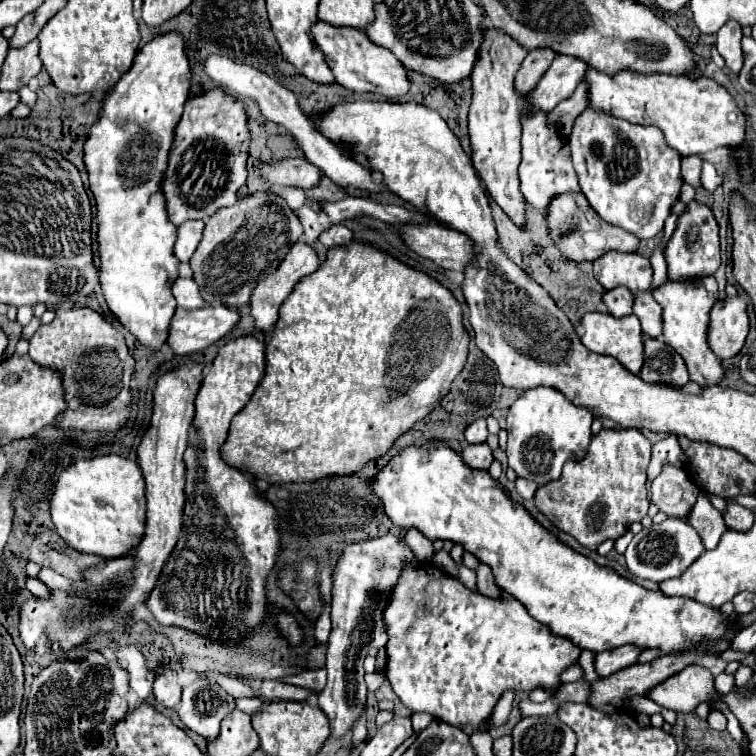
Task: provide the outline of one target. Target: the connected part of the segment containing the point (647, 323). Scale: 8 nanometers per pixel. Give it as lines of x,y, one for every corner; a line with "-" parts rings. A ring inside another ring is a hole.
643,291
643,293
637,293
635,295
633,313
641,321
645,335
649,335
653,339
661,339
663,337
661,307
659,307
659,303
653,299
653,295
649,291

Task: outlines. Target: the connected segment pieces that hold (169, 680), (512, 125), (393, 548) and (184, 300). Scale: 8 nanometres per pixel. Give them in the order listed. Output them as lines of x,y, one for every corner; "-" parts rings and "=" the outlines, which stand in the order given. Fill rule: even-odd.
167,669
155,683
153,683
153,695
155,699
167,707
167,709
175,709
181,701
181,685
177,683
175,671
=
495,27
485,31
485,41
479,49
479,61
473,67
471,83
473,83
473,101
469,107
469,143
471,143
471,159
477,175
481,177
485,191
489,197
507,213
507,217
517,225
525,227
525,199
519,191
519,173
517,167
521,163
521,117
519,117
519,99
513,91
513,77
525,59
527,51
519,47
509,35
497,31
=
393,535
375,539
363,539
347,545
333,569
331,589
331,621
333,631
327,645
327,685
319,693
319,707
331,719
331,737
345,735
353,721
359,717
367,699
367,687
363,681
363,661
369,649
381,649
387,645
387,625
383,623
383,611
391,601
395,583
405,565
419,565
415,553
=
181,277
175,279
175,283
171,285
171,293
175,295
175,301
177,301
179,307
197,309
197,307
205,305
205,301
201,299
199,289
193,283
193,279
181,279

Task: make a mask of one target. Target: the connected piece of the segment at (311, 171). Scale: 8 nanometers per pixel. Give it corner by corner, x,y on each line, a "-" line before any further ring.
303,157
295,159
283,159
279,163
273,163
271,167
263,167
263,175
271,185
287,185
287,187
301,187
301,189
313,189
321,183
323,173
319,167
311,165

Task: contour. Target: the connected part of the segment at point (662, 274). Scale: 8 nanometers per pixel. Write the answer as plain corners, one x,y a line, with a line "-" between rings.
667,237
663,239
663,245
659,249
653,251
651,255
651,269
653,269
653,281
651,281
650,291
652,292
663,283
667,283
667,265
665,265
665,257
663,257
663,249
665,249

